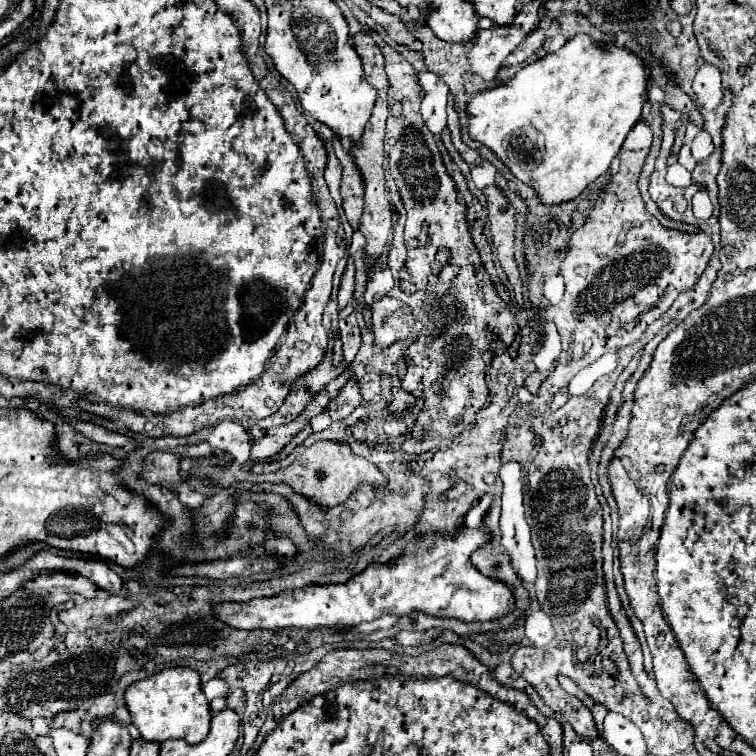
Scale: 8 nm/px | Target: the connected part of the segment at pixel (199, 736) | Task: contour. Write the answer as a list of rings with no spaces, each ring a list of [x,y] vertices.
[[[169,667],[147,679],[135,681],[125,691],[125,703],[135,725],[145,741],[185,739],[187,743],[201,743],[209,733],[211,709],[199,683],[199,673],[189,667]]]

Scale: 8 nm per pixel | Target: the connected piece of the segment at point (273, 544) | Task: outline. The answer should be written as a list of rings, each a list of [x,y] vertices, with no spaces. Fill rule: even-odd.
[[[269,537],[267,539],[267,553],[277,553],[277,555],[293,555],[297,549],[293,545],[291,539],[287,537],[279,537],[279,539],[273,539]]]

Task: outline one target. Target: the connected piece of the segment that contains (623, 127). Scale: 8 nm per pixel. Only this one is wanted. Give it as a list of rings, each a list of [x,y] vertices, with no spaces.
[[[579,33],[559,51],[525,65],[513,79],[473,95],[467,105],[471,115],[469,135],[493,149],[519,181],[537,191],[543,203],[563,203],[581,195],[591,181],[609,169],[627,133],[641,117],[643,105],[647,103],[647,83],[649,69],[631,49],[605,47],[589,35]]]

